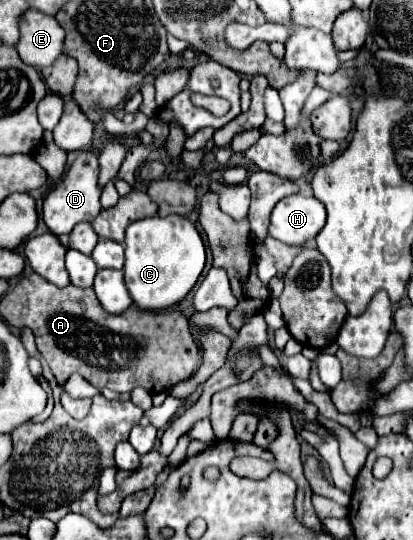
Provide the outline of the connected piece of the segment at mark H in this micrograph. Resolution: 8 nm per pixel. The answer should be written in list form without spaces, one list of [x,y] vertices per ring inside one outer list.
[[[295,193],[275,205],[269,223],[269,235],[287,245],[303,245],[309,239],[315,239],[323,225],[325,207],[315,197],[303,197],[301,193]]]

